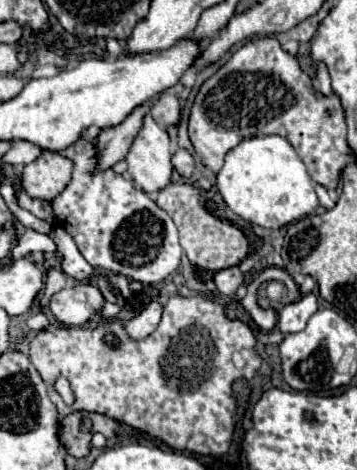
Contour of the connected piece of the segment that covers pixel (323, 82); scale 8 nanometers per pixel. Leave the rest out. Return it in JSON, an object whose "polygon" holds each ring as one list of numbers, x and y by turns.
{"polygon":[[323,64,317,66,315,78,317,78,317,82,319,82,319,92,321,92,323,96,331,96,331,94,333,94,333,90,331,90,331,80,329,80,329,74,325,72,325,66,323,66]]}

